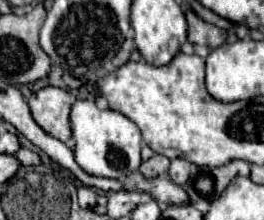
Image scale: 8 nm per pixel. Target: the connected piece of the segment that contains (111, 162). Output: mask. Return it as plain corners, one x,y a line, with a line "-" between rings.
77,100
71,108
71,130
75,138
75,160
93,176
121,178
141,166
141,132
121,112
111,108
99,110
93,100

